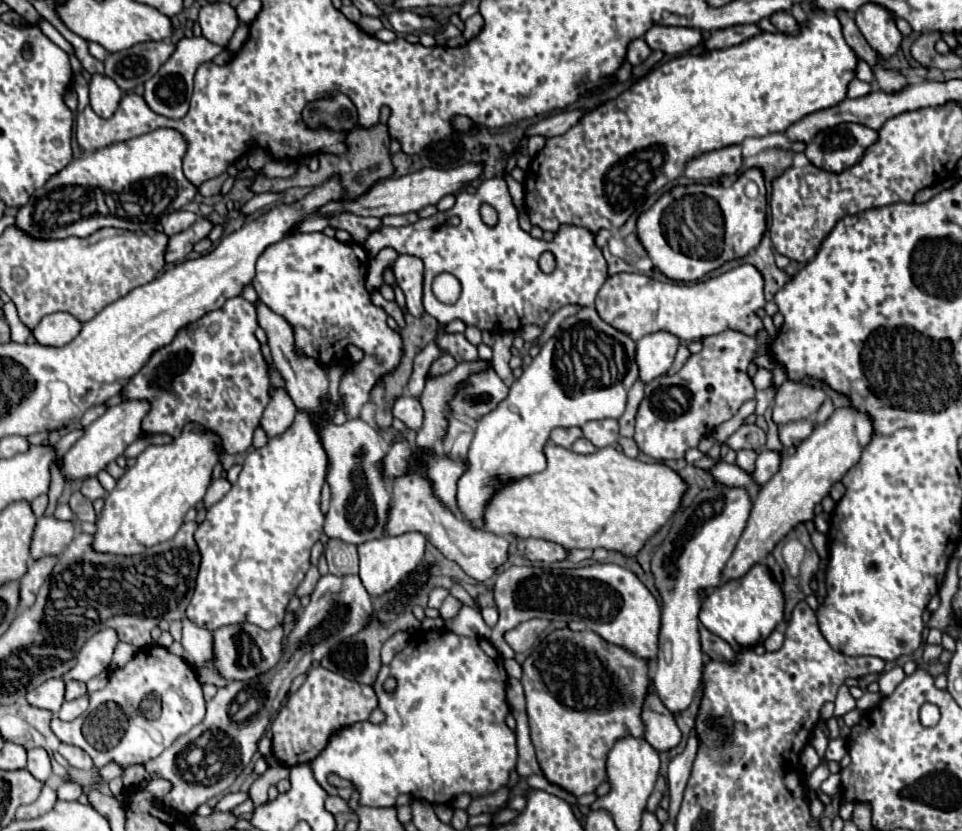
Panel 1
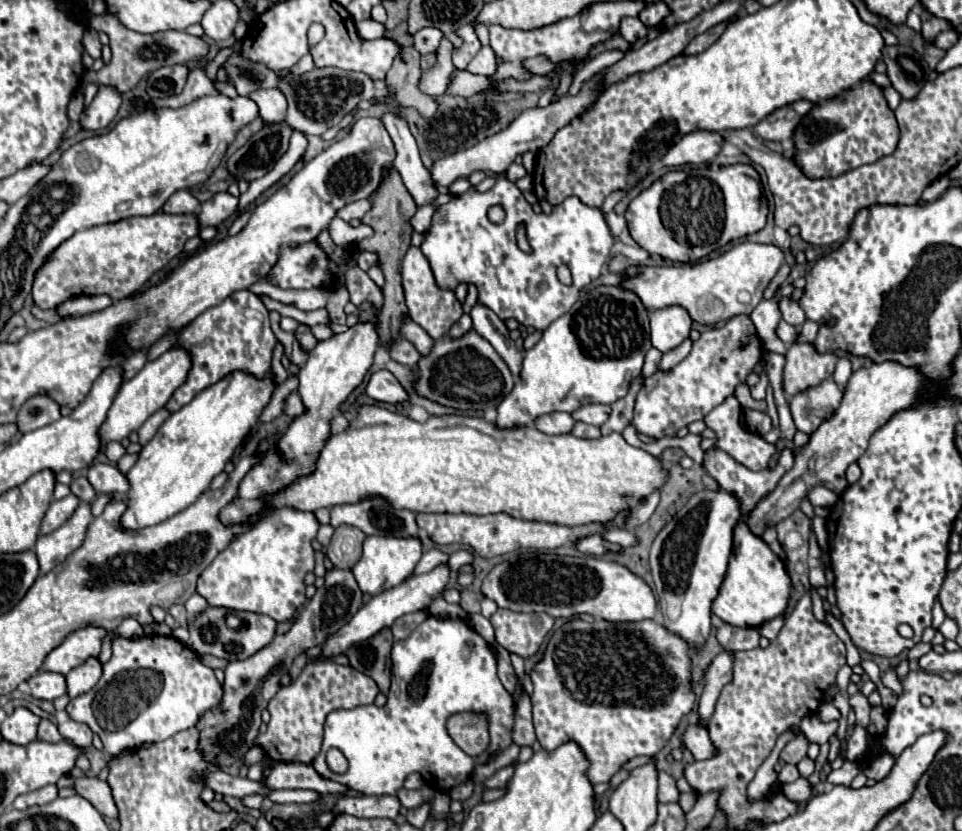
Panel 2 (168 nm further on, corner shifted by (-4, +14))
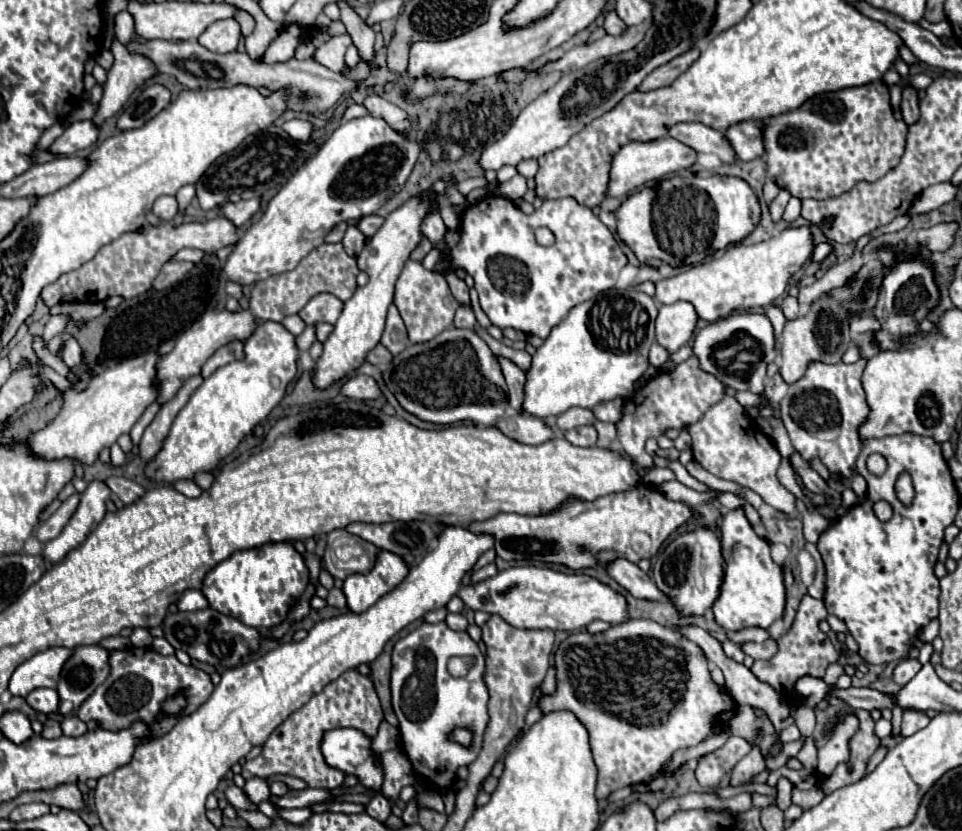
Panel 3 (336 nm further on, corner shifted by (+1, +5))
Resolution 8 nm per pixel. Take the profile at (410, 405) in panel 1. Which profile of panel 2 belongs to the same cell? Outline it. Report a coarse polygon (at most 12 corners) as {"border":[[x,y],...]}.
{"border":[[389,370],[373,372],[365,394],[399,404],[407,392]]}

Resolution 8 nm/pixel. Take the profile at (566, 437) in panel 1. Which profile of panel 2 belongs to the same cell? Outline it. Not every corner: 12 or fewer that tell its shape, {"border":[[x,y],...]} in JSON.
{"border":[[567,412],[537,416],[543,434],[567,434],[575,426]]}

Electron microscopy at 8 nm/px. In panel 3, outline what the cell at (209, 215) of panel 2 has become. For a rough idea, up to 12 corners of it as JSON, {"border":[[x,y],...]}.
{"border":[[260,199],[220,205],[220,215],[236,227],[250,221]]}

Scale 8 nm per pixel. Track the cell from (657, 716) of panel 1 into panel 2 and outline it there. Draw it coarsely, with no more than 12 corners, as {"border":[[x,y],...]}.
{"border":[[689,726],[683,744],[695,760],[717,756],[707,728]]}

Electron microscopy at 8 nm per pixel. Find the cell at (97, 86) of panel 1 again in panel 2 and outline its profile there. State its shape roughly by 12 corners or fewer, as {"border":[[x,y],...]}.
{"border":[[101,86],[79,118],[83,130],[107,128],[121,96]]}

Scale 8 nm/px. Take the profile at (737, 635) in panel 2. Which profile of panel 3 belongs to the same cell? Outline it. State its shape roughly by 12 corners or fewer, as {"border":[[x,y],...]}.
{"border":[[772,637],[764,643],[744,641],[744,655],[770,659],[776,653]]}

